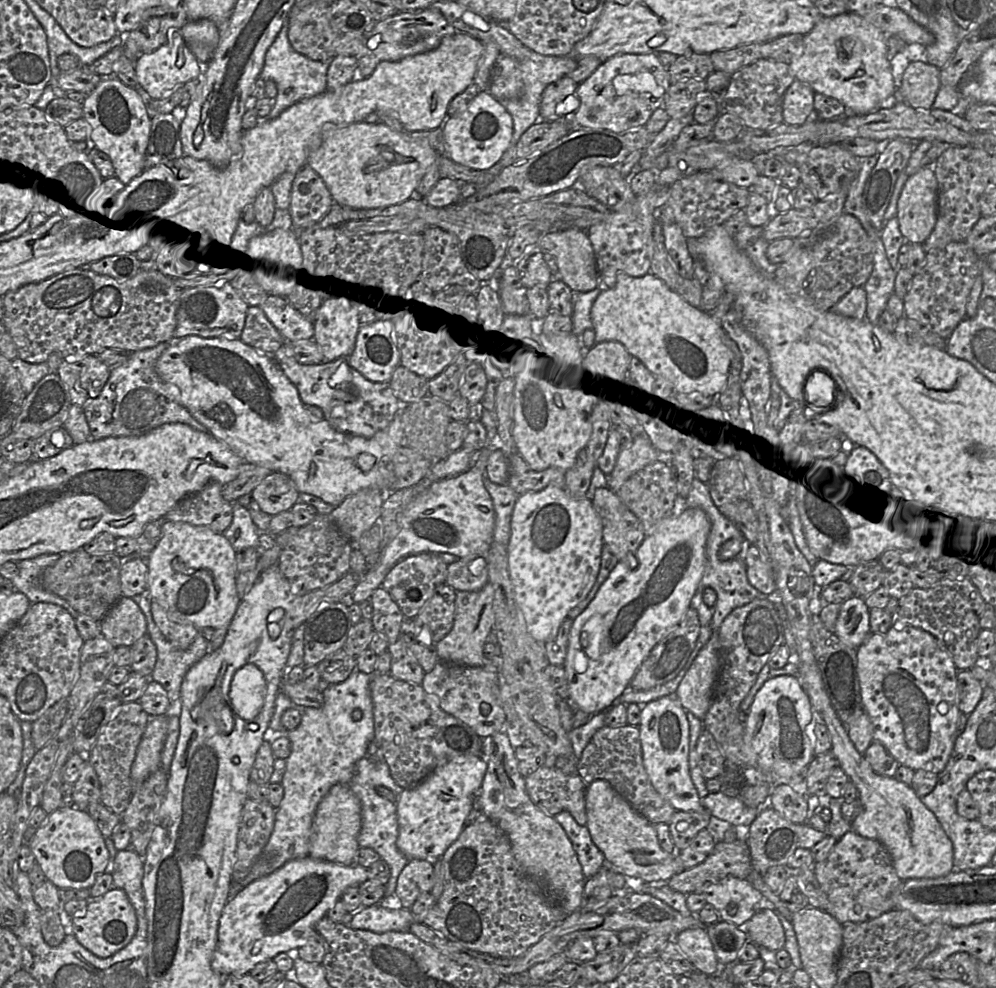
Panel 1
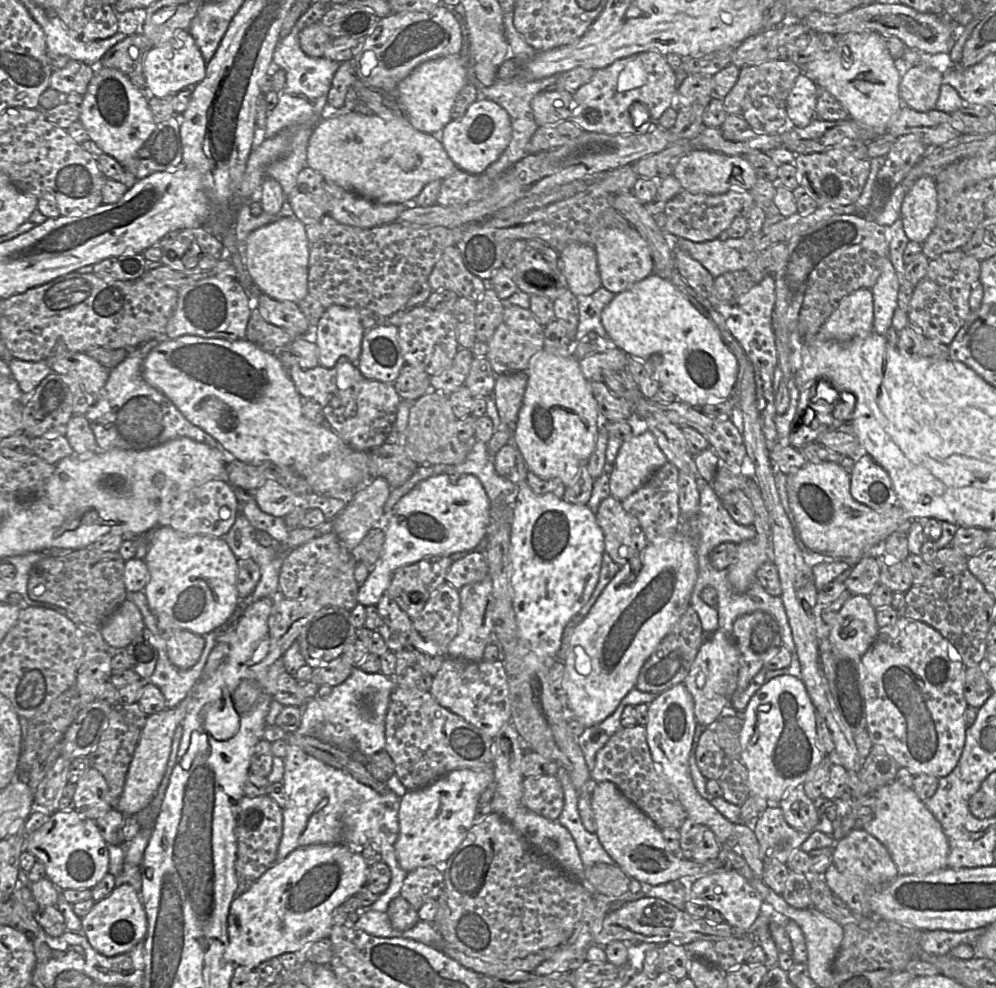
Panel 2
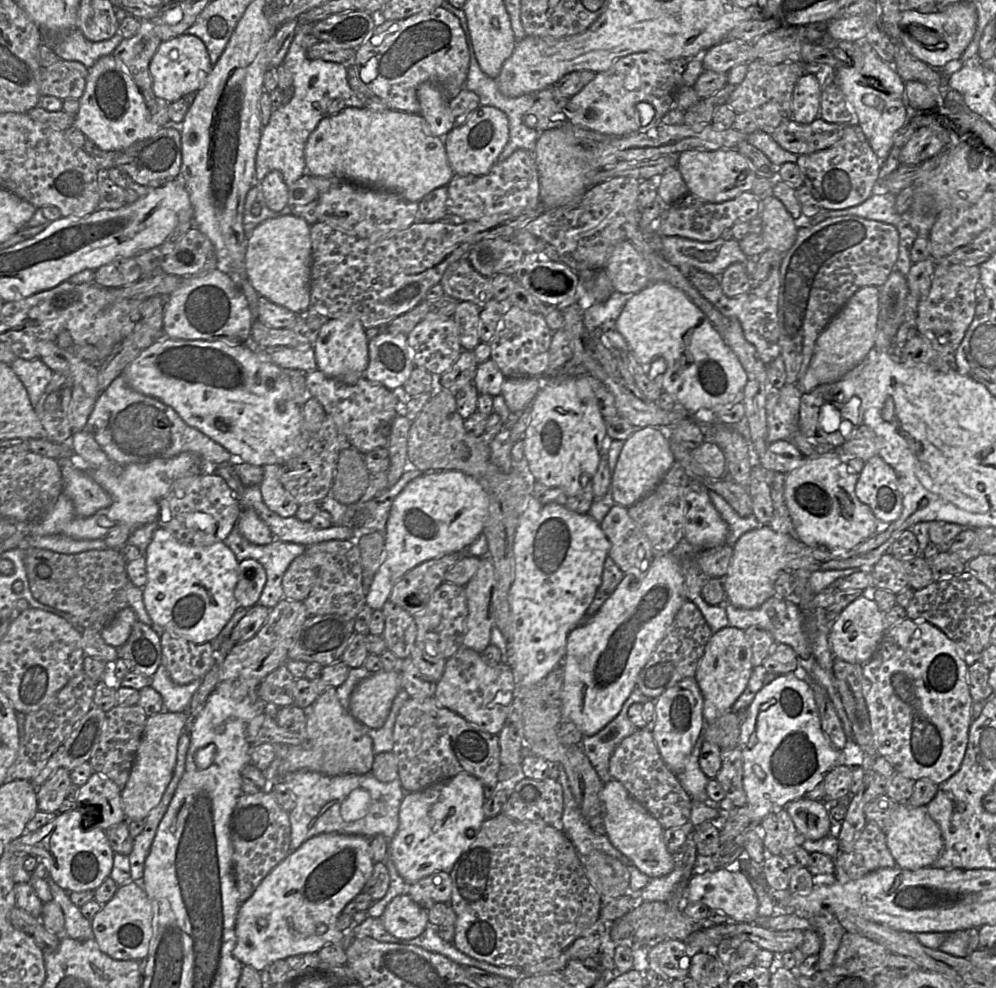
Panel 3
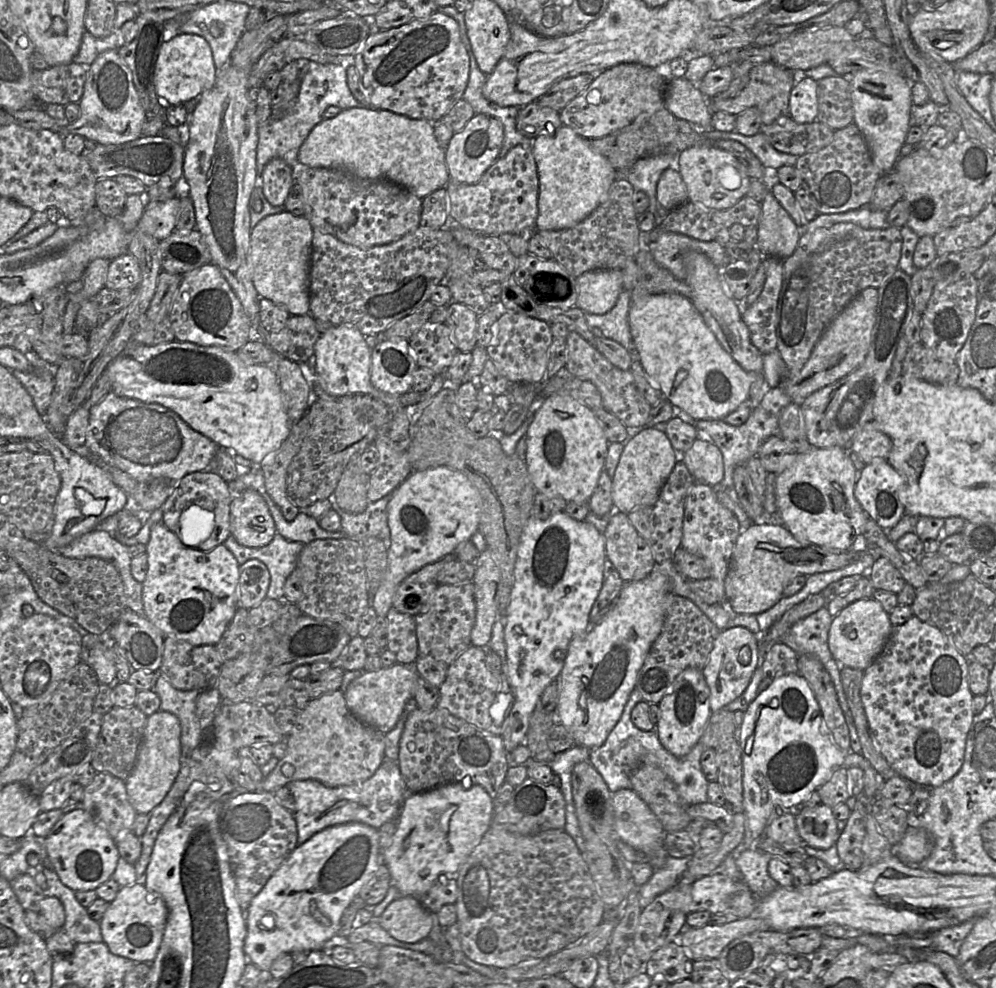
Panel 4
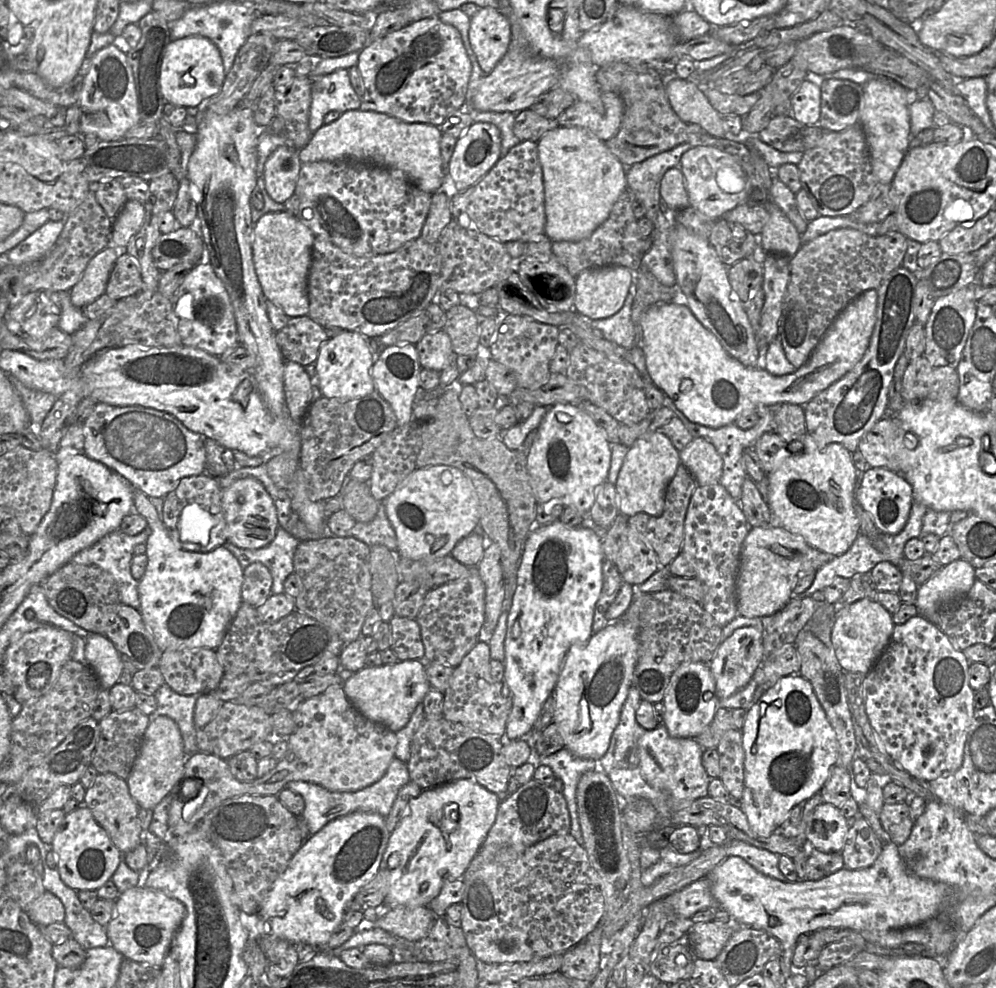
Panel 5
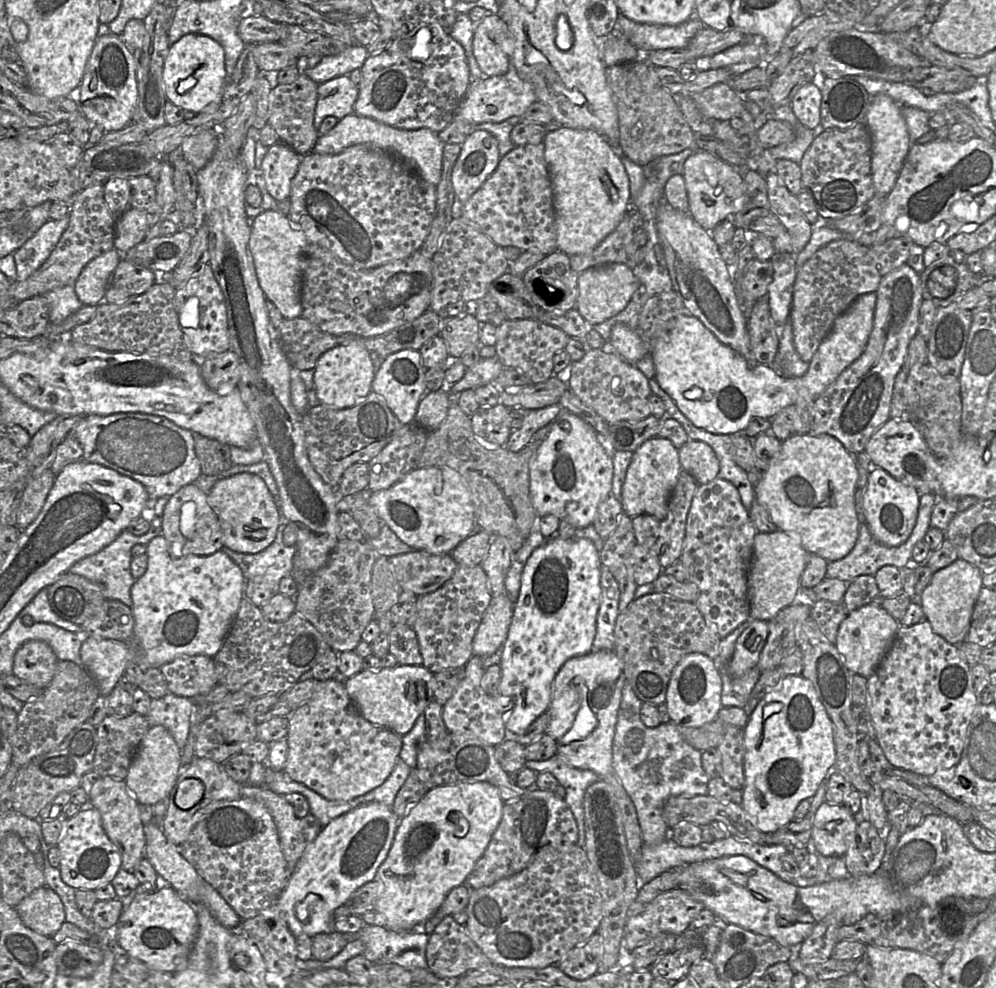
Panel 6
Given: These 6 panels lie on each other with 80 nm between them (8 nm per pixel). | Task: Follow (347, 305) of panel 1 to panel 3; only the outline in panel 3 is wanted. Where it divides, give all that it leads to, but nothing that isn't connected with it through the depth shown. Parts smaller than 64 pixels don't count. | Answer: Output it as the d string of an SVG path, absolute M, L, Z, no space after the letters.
M354 315L329 319L316 334L314 352L317 368L330 378L353 385L364 377L369 364L368 338L361 321Z

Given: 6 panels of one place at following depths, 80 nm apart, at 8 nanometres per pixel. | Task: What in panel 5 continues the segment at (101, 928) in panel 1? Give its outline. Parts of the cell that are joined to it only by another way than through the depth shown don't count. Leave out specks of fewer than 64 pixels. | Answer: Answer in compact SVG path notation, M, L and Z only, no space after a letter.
M131 887L116 898L115 914L105 927L110 946L124 958L161 968L185 913L182 902L160 889Z

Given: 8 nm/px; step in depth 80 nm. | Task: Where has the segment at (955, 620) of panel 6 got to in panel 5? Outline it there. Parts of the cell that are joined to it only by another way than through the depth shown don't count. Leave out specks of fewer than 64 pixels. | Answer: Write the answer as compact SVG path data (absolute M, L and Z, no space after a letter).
M962 558L941 567L918 587L916 607L919 615L928 620L944 603L966 595L976 581L975 569Z

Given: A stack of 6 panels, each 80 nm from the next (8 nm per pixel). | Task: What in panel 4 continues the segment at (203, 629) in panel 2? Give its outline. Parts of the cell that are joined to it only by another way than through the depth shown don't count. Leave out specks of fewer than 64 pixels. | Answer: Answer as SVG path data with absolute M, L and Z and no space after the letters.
M162 522L152 526L146 544L147 573L142 583L144 616L164 636L173 636L192 645L216 645L238 609L239 563L224 544L204 552L185 546Z

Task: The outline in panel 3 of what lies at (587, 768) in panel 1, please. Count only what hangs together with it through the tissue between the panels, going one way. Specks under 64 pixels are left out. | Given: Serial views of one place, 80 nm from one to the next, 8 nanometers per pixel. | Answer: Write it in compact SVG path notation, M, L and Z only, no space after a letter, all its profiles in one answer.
M650 728L638 729L616 747L609 761L612 780L620 782L664 830L690 828L691 798L680 785L676 774L668 769L658 751Z

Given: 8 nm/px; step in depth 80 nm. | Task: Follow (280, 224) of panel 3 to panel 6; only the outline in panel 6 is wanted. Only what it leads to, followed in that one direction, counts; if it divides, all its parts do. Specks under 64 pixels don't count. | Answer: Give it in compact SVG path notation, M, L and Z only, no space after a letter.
M265 211L253 222L249 249L259 284L266 298L275 304L284 319L302 316L301 283L304 257L309 244L303 230L280 211Z

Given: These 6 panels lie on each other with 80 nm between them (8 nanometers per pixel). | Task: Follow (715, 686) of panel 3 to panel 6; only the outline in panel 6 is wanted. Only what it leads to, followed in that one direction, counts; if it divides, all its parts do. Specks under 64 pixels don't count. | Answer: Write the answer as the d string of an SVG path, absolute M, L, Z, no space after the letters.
M752 620L737 638L733 656L726 666L726 671L732 678L740 678L757 667L767 637L767 622Z

